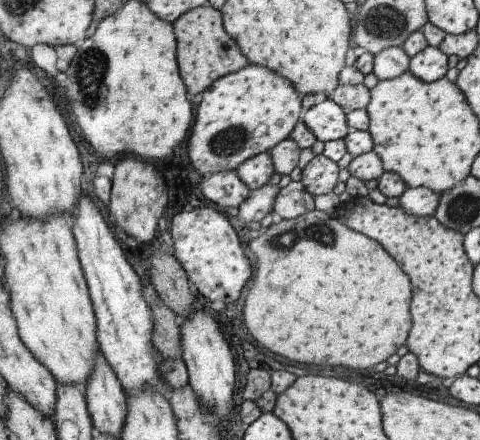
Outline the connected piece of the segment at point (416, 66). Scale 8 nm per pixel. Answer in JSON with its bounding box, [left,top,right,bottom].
[410,46,448,83]

